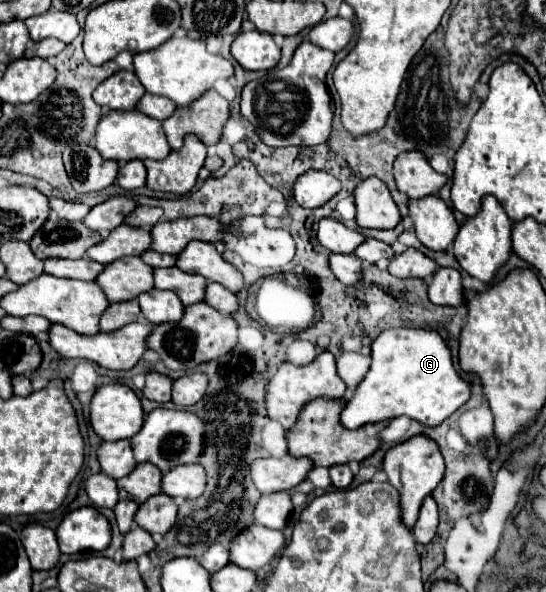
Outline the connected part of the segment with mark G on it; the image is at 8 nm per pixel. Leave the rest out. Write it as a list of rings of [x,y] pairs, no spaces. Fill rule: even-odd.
[[[391,328],[381,332],[373,342],[369,372],[355,388],[351,400],[345,404],[341,424],[353,430],[361,428],[363,424],[407,416],[423,426],[433,428],[469,400],[469,388],[471,386],[457,376],[457,370],[451,362],[451,352],[435,330]]]

